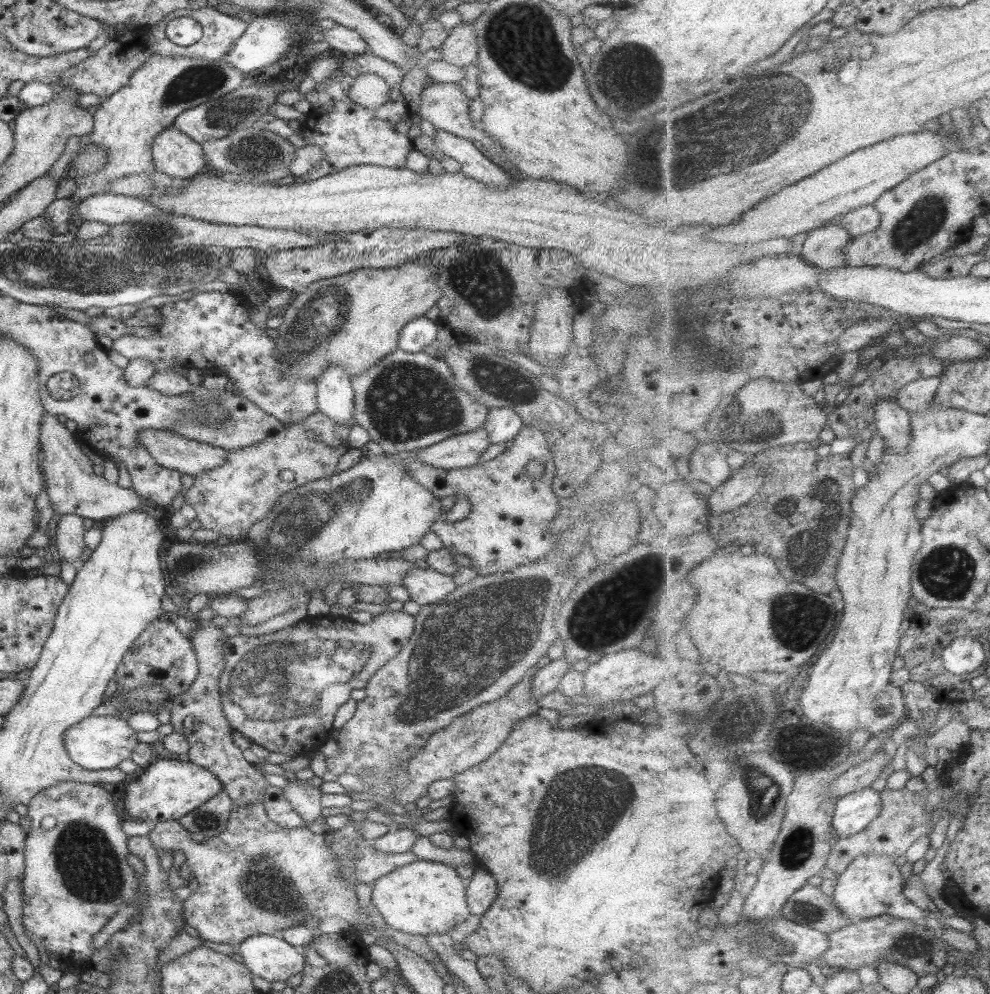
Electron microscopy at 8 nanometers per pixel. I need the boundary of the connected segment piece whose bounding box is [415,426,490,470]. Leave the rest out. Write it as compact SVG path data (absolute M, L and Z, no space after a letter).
M481 426L478 429L456 434L415 451L415 458L443 470L461 469L473 466L477 458L490 445L487 432Z

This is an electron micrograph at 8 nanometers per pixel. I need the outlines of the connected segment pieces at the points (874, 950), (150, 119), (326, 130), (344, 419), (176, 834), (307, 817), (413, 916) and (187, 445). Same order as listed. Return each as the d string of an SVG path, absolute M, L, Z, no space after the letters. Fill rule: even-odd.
M887 914L852 922L844 929L832 932L829 938L830 945L822 954L822 960L824 960L826 964L830 964L830 967L833 969L857 971L858 968L863 968L864 966L876 966L879 961L889 961L912 967L919 976L929 976L929 974L941 972L941 968L952 961L947 955L947 948L949 948L950 944L943 937L938 936L937 931L929 929L923 922L897 918Z
M151 56L141 68L137 68L126 86L104 98L99 108L92 114L92 130L89 135L79 138L80 148L77 155L85 145L97 145L106 154L106 162L102 168L93 174L74 176L76 189L69 197L66 205L65 222L68 232L75 234L81 224L80 218L75 215L75 204L83 198L105 194L104 186L113 179L128 176L139 172L155 171L152 163L151 147L153 139L165 129L172 126L173 120L180 112L195 108L219 97L230 94L246 83L243 76L233 66L224 62L210 61L197 58L183 58L183 56Z
M370 52L341 58L341 76L329 76L315 86L303 89L304 107L307 109L306 121L301 126L301 137L306 145L322 148L324 158L322 165L326 169L319 170L312 178L330 175L351 165L378 165L400 169L405 166L404 158L413 149L412 142L407 139L411 114L400 91L403 73L395 65L375 57ZM372 73L379 76L387 86L387 103L376 110L365 109L349 99L348 92L355 77Z
M327 365L316 378L318 411L336 423L351 423L353 389L350 376L341 365Z
M262 801L252 805L232 803L227 826L217 837L197 843L189 838L188 833L177 821L167 820L155 823L153 830L149 831L146 837L159 855L163 850L183 851L186 858L184 872L191 872L191 877L195 877L198 887L182 901L181 916L184 924L194 928L203 940L215 944L229 944L237 953L241 941L247 937L255 934L276 936L281 930L297 926L310 918L317 918L318 921L323 918L341 918L354 928L361 920L364 931L372 932L368 908L364 908L365 914L360 916L362 910L355 898L356 881L342 875L340 860L330 851L325 842L326 835L311 833L306 827L280 828L267 818Z
M289 778L280 792L305 824L309 824L321 816L320 798L322 793L310 781L295 781Z
M415 860L397 867L372 882L371 905L379 912L387 927L412 935L429 936L430 934L448 933L453 927L463 922L470 912L466 903L466 882L455 873L451 866L439 862Z
M145 427L136 434L138 444L159 465L193 477L204 470L217 468L226 450L185 438L180 434Z

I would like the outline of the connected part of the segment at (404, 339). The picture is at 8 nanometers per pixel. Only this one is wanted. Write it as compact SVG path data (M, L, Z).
M423 316L412 318L401 327L397 347L403 352L413 354L424 346L434 345L437 334L436 322Z

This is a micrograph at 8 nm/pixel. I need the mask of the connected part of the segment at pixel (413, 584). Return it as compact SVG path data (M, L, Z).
M416 568L403 576L401 587L408 592L410 600L421 608L440 601L455 590L456 585L452 576L437 573L435 570Z

